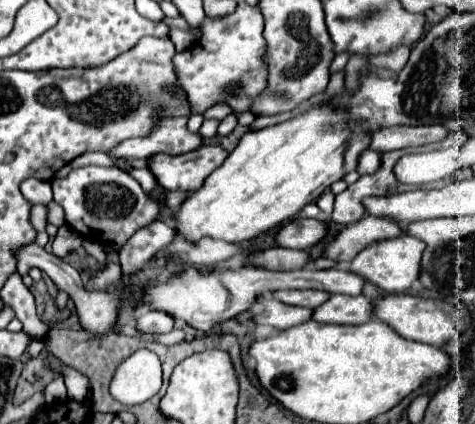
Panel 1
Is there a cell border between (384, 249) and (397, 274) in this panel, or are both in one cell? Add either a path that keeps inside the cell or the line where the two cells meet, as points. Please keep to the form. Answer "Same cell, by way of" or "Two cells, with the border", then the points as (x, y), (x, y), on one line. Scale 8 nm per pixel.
Same cell, by way of (394, 260)

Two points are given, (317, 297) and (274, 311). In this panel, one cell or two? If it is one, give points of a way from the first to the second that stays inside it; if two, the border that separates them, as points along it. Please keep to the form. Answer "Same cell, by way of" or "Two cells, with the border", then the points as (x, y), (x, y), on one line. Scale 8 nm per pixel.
Two cells, with the border (273, 298), (275, 298), (275, 300), (278, 300), (279, 302), (284, 302), (289, 306), (300, 306), (303, 308), (312, 309)

